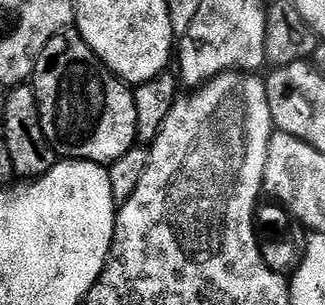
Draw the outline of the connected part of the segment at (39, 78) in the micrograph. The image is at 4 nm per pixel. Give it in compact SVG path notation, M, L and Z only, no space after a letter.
M61 32L39 54L33 67L31 87L39 108L39 122L50 148L61 160L86 160L92 164L108 166L123 158L138 143L136 106L130 85L118 80L87 46L80 32Z

